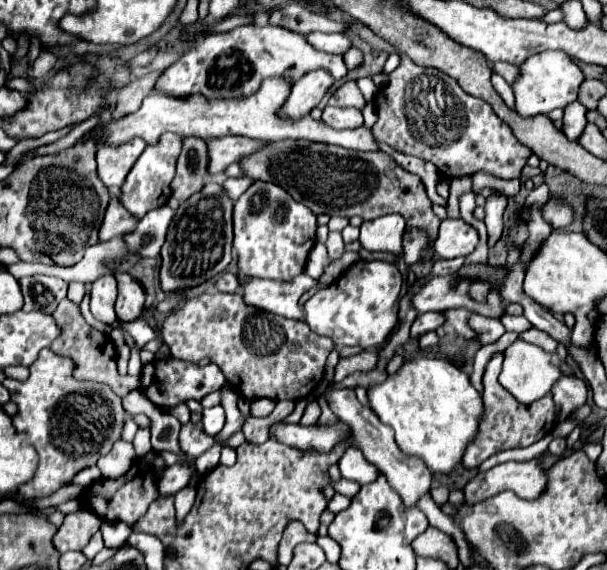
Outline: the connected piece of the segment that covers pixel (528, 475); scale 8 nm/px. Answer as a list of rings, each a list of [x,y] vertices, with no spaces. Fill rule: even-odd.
[[[503,462],[487,470],[487,474],[479,472],[463,488],[465,504],[471,506],[483,502],[505,490],[511,490],[525,500],[537,498],[545,490],[545,472],[539,462]]]

